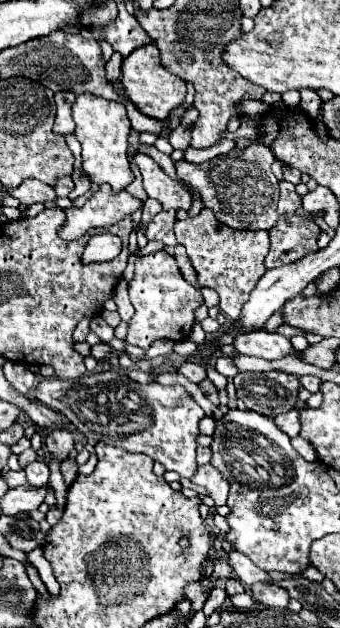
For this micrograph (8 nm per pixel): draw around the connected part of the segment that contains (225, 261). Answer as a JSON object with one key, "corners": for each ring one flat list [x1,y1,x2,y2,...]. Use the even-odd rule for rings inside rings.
{"corners":[[202,209,202,213,194,219,176,221,174,225,178,243,186,247,186,253,198,273,198,283,202,287,210,287,220,295,220,309,230,319,240,319,242,305,248,301,250,291,256,287,256,281,266,273,264,257,268,255,268,231,236,231,228,229,228,225,216,221,210,209]]}

